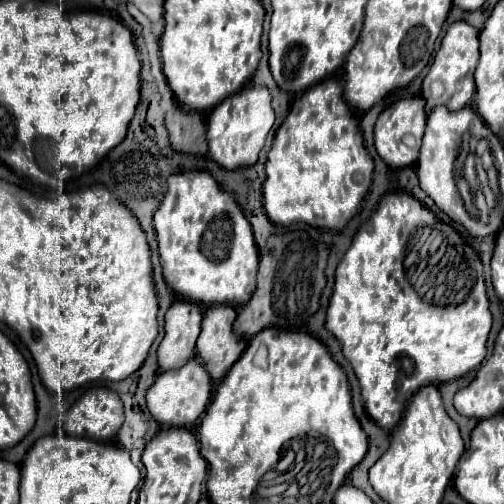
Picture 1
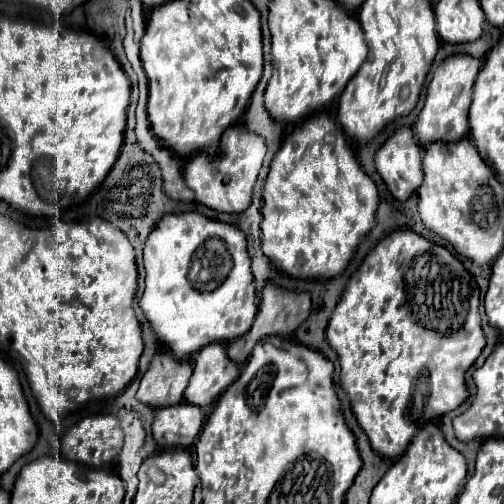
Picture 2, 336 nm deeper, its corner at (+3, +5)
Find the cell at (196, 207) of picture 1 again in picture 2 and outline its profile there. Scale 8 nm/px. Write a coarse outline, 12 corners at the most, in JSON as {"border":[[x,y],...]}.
{"border":[[199,212],[145,240],[139,306],[175,358],[257,314],[245,234]]}

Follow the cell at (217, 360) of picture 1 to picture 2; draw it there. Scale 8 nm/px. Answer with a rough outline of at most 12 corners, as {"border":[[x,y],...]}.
{"border":[[225,344],[193,358],[185,400],[215,402],[239,376]]}

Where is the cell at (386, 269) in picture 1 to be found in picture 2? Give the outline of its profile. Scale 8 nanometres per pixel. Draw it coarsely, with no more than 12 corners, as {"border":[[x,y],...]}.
{"border":[[409,228],[377,242],[327,342],[373,450],[467,398],[479,286]]}

